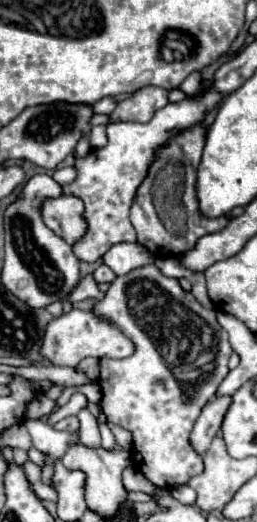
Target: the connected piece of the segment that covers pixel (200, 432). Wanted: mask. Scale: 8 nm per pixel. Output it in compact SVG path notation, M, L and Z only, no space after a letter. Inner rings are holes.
M216 395L212 401L208 401L202 415L198 417L194 431L190 435L190 441L200 455L206 453L206 449L210 447L210 441L218 435L222 427L222 419L230 407L230 399L232 399L230 395Z

